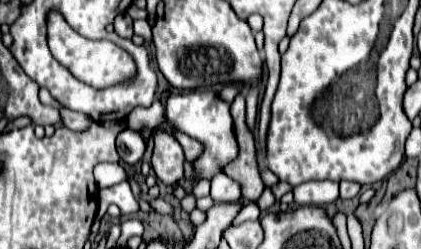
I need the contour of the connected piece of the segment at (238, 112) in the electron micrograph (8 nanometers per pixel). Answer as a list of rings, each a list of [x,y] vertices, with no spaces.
[[[237,94],[231,104],[231,116],[233,116],[233,130],[239,144],[239,154],[223,168],[223,172],[239,182],[241,194],[245,200],[257,200],[263,192],[263,180],[259,176],[257,166],[257,154],[255,154],[255,142],[253,134],[245,126],[245,96]]]

